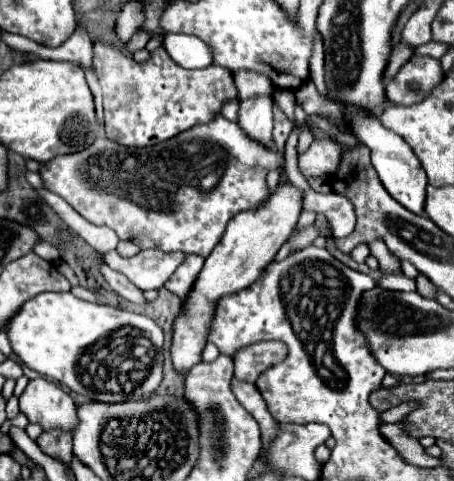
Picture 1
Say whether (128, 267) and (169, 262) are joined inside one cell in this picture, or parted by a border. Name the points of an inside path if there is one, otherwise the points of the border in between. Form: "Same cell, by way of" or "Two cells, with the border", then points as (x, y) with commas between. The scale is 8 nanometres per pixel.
Same cell, by way of (165, 266)

